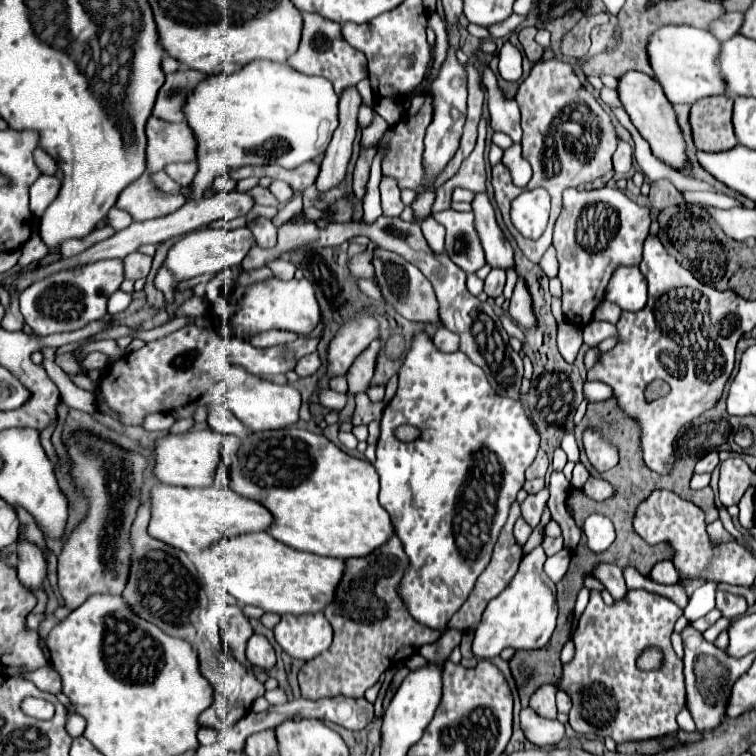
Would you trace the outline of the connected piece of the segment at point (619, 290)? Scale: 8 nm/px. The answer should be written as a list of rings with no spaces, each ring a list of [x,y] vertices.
[[[625,266],[615,270],[613,278],[609,280],[605,298],[617,304],[621,310],[637,312],[647,302],[647,282],[645,276],[637,266]]]

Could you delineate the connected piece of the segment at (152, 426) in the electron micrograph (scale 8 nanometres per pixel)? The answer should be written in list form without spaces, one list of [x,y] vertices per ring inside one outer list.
[[[149,414],[143,422],[143,428],[145,430],[163,430],[163,432],[167,432],[173,422],[175,422],[175,418],[171,414]]]

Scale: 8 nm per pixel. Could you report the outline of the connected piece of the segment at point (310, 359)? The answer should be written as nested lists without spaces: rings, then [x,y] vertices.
[[[313,352],[313,354],[307,354],[307,356],[303,356],[303,358],[297,360],[295,372],[297,372],[299,376],[311,376],[313,372],[317,372],[319,366],[321,366],[319,356],[317,356],[317,352]]]

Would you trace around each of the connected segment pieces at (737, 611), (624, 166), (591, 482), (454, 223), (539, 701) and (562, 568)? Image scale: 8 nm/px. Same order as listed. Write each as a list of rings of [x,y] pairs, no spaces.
[[[717,592],[717,608],[725,618],[739,618],[747,612],[747,602],[743,596],[733,596],[729,592]]]
[[[619,140],[617,150],[615,150],[615,154],[613,154],[613,170],[615,170],[615,174],[625,176],[625,174],[631,170],[631,164],[633,164],[631,156],[633,156],[631,146],[629,146],[627,142]]]
[[[589,478],[587,484],[583,486],[583,492],[585,492],[591,500],[595,500],[595,502],[603,502],[603,500],[611,498],[615,490],[613,490],[613,486],[611,486],[607,480],[603,480],[603,478]]]
[[[443,210],[433,214],[433,218],[445,226],[445,252],[447,256],[467,274],[477,272],[485,264],[485,254],[481,250],[481,242],[473,230],[473,214],[471,212],[455,212]]]
[[[543,684],[541,688],[537,688],[537,692],[531,696],[531,708],[545,718],[555,718],[557,716],[555,692],[557,692],[555,684]]]
[[[561,550],[561,552],[547,558],[545,572],[553,582],[559,582],[565,576],[567,566],[569,566],[569,550]]]

